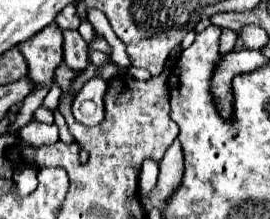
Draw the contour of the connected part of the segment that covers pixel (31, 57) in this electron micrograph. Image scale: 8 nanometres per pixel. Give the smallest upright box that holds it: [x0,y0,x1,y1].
[18,23,62,87]

